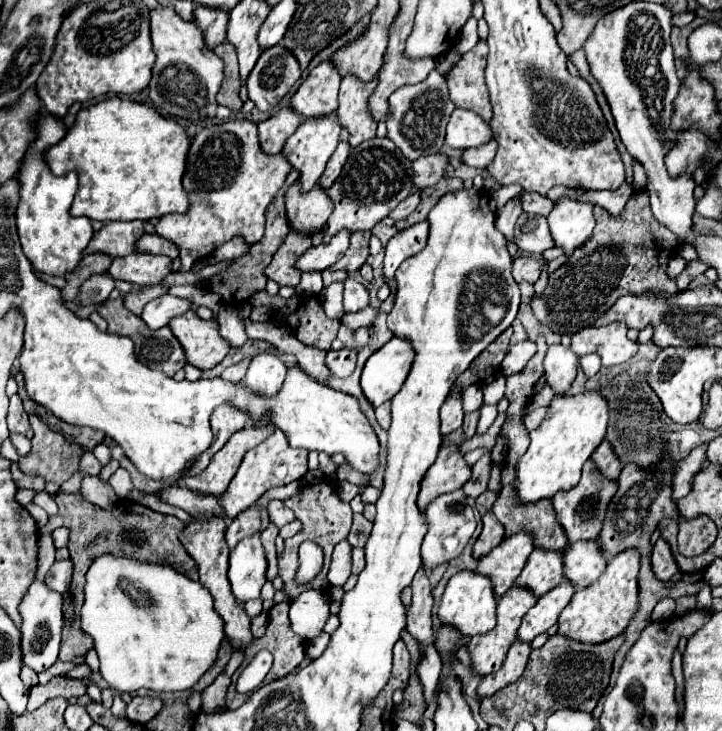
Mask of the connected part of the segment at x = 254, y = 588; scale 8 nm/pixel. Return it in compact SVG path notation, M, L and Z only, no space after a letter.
M259 508L262 518L260 531L242 539L230 551L230 569L228 579L232 585L232 593L240 601L260 599L260 589L266 583L266 557L260 543L260 533L268 527L268 511Z

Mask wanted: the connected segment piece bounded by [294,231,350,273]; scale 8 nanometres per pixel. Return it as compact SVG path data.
M340 231L338 235L334 235L334 239L328 245L318 245L318 247L310 247L298 261L296 261L296 269L298 271L324 271L328 267L332 267L336 261L342 259L342 255L346 253L350 243L350 233L348 231Z

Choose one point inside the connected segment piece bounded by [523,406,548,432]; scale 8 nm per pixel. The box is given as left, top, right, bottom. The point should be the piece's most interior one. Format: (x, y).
(531, 421)

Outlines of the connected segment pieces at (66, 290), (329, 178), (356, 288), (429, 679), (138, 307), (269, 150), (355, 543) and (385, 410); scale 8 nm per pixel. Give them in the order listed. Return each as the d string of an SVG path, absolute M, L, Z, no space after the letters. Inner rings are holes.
M92 253L92 255L86 255L86 259L82 259L78 263L78 267L72 271L72 273L66 273L66 285L60 289L60 295L64 301L72 301L78 293L78 287L92 275L96 273L106 273L108 267L110 267L112 259L108 255L102 255L102 253Z
M340 141L338 147L336 147L336 151L332 153L332 157L328 159L326 169L324 169L324 173L322 173L320 181L318 181L318 185L320 185L322 189L330 189L330 185L334 183L334 179L340 175L342 165L344 165L344 161L348 159L348 155L350 155L350 145L348 145L346 141Z
M346 277L344 279L344 311L354 313L364 307L368 307L368 289L362 283Z
M433 644L429 645L418 665L418 675L423 686L427 704L432 700L442 670L442 660Z
M164 285L144 287L144 289L140 289L138 293L126 293L124 303L126 303L126 307L128 307L134 315L140 315L142 309L144 309L144 305L146 305L148 301L152 301L152 299L164 295L164 293L168 293L168 287L164 287Z
M282 107L276 115L270 119L258 123L260 133L260 147L266 155L276 155L282 151L286 139L296 131L296 127L302 123L300 115L294 115L290 107Z
M354 515L354 523L352 523L352 529L348 535L348 543L352 547L364 547L366 539L370 535L370 527L372 527L372 523L364 515Z
M390 401L382 403L382 407L376 409L376 421L382 429L389 429L391 423Z

